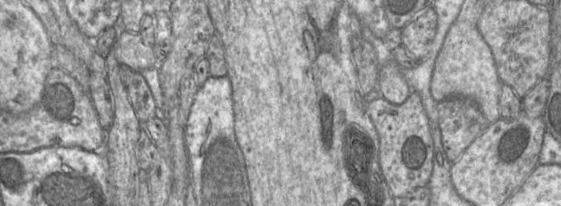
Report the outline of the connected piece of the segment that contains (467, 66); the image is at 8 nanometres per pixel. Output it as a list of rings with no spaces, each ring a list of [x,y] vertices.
[[[456,20],[449,28],[435,61],[430,83],[433,99],[439,102],[451,96],[471,98],[477,103],[487,121],[493,123],[500,118],[501,84],[492,51],[477,25]]]

